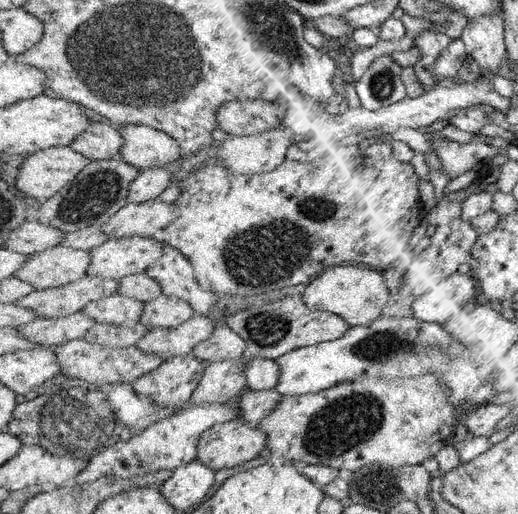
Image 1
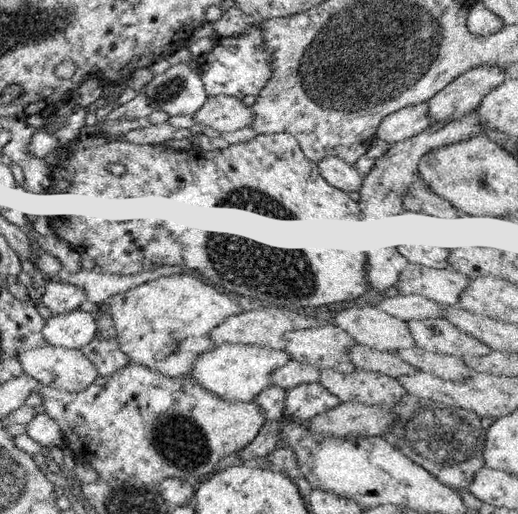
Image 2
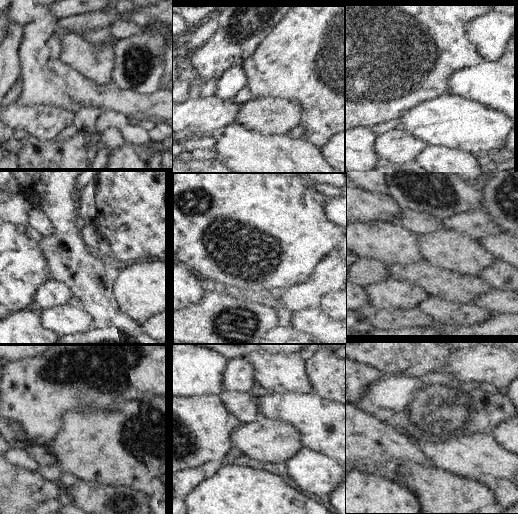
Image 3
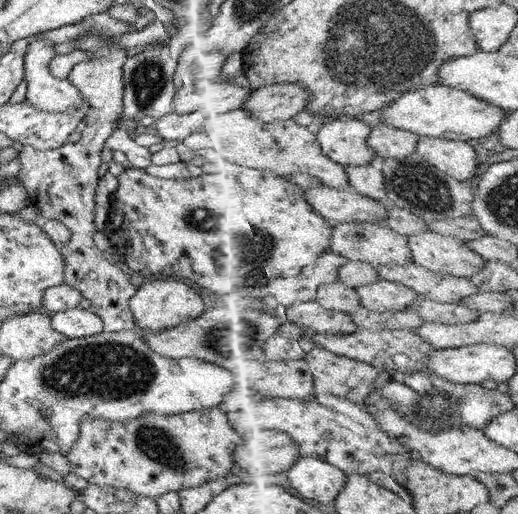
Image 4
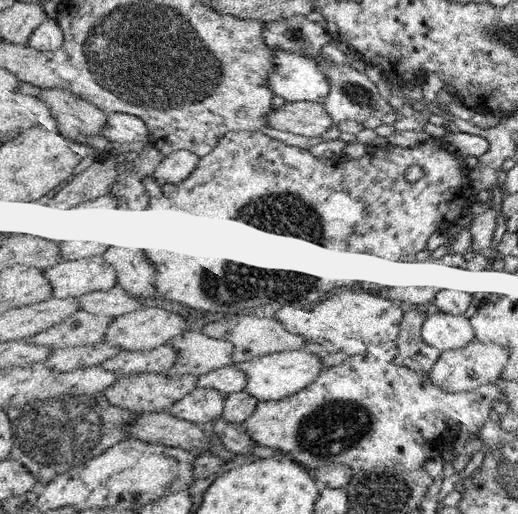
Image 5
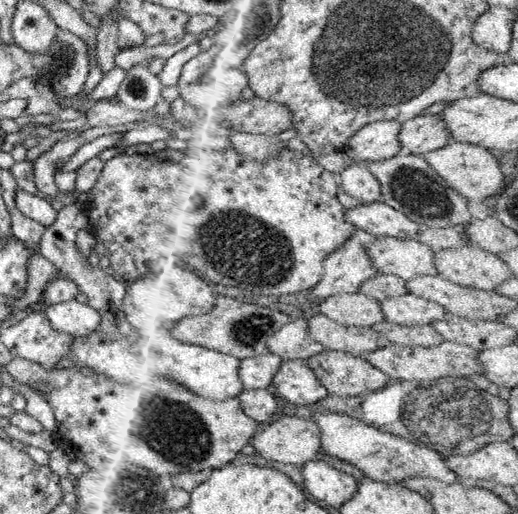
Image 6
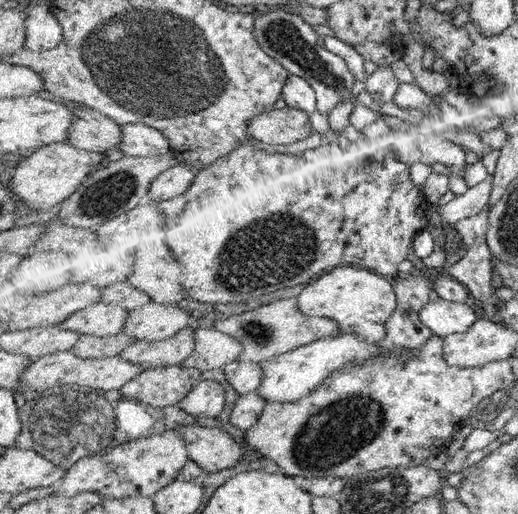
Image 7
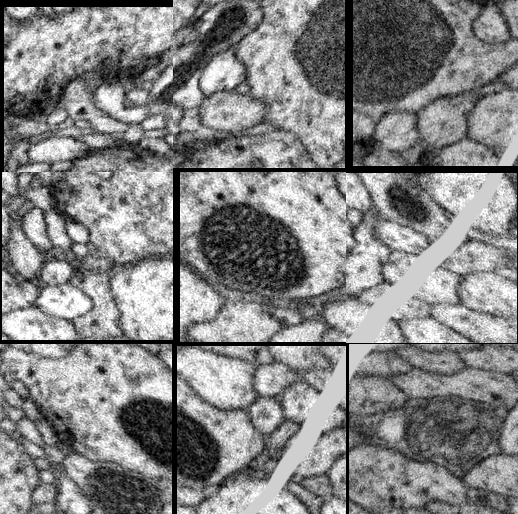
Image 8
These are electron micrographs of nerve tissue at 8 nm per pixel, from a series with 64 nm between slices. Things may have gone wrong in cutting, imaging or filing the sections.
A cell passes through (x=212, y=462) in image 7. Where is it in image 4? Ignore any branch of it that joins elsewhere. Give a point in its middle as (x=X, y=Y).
(x=267, y=452)

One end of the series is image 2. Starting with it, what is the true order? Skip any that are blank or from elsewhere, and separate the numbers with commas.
2, 5, 8, 7, 6, 1, 3, 4

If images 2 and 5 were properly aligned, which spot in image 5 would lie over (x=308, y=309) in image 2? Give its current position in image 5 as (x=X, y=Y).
(x=207, y=316)

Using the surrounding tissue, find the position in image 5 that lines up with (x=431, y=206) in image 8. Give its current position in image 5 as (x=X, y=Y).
(x=68, y=180)

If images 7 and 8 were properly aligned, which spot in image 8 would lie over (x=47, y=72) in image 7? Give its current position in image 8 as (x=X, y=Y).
(x=486, y=65)

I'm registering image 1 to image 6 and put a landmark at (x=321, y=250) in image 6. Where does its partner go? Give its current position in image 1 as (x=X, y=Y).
(x=190, y=251)

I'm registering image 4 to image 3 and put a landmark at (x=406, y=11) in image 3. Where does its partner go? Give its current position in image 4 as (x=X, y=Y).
(x=408, y=1)

